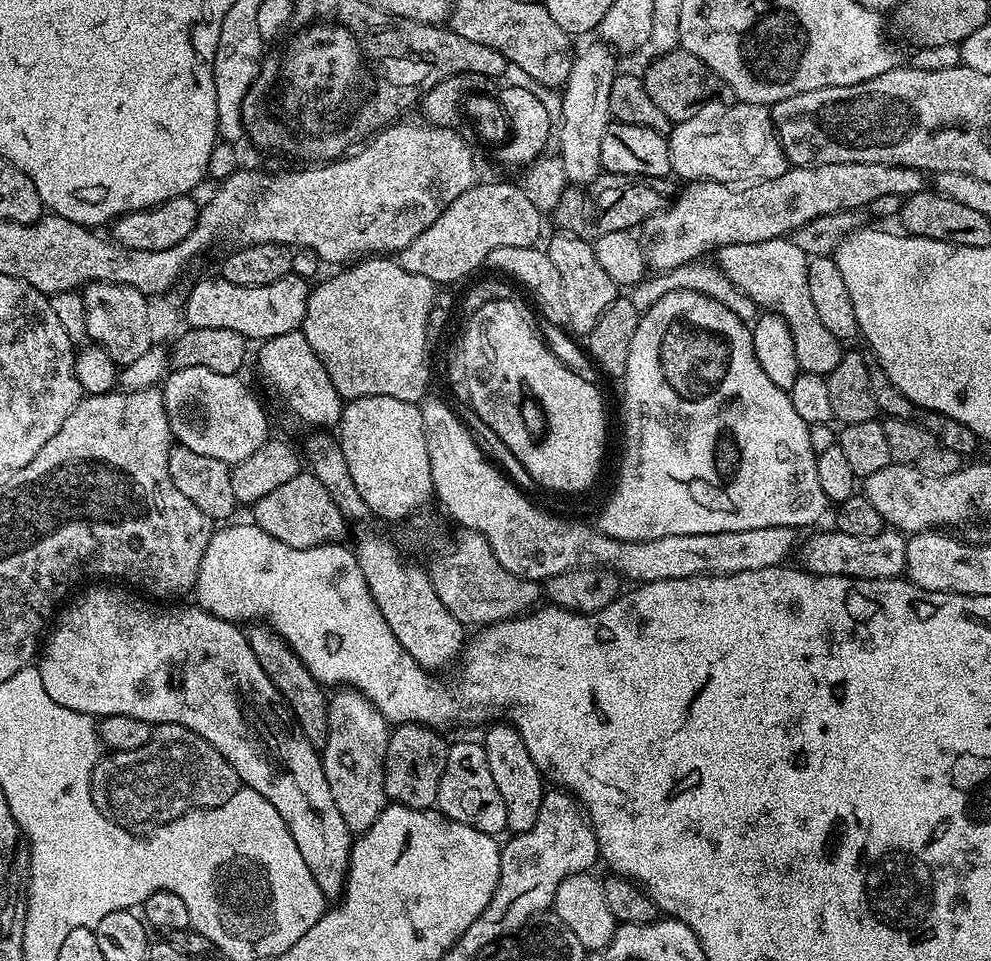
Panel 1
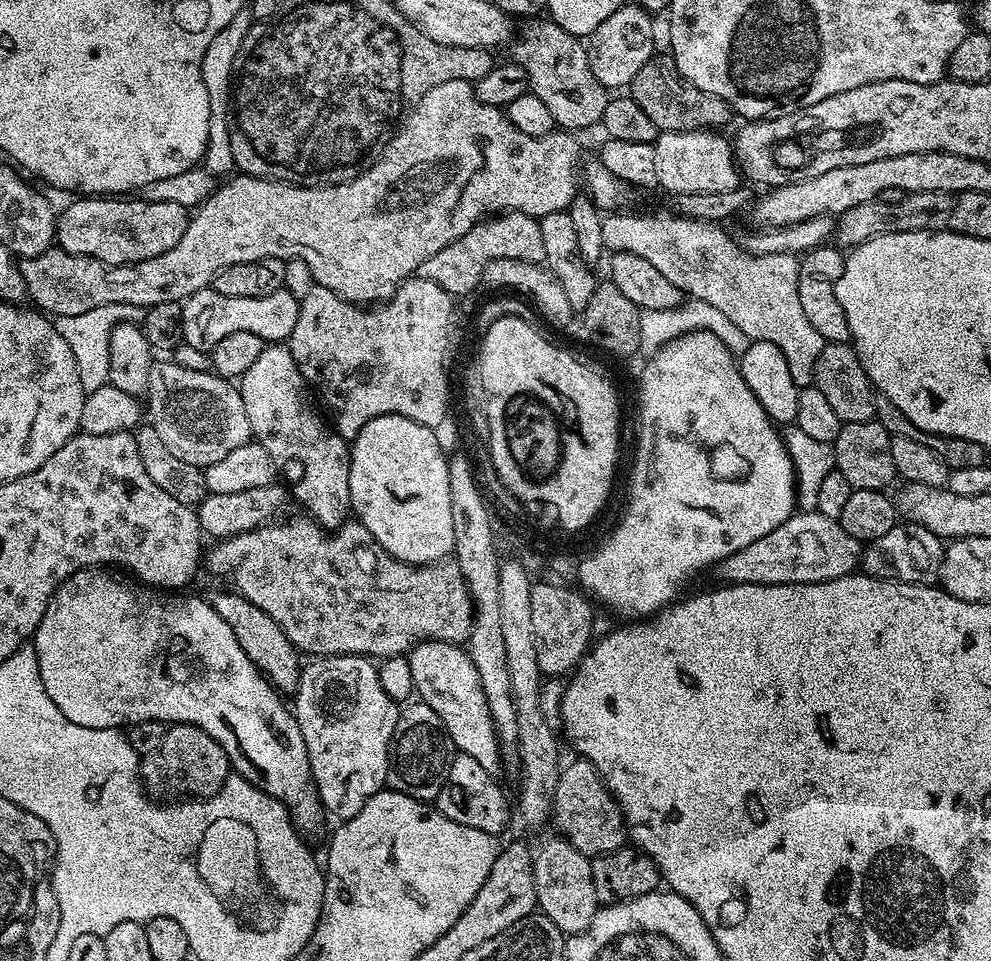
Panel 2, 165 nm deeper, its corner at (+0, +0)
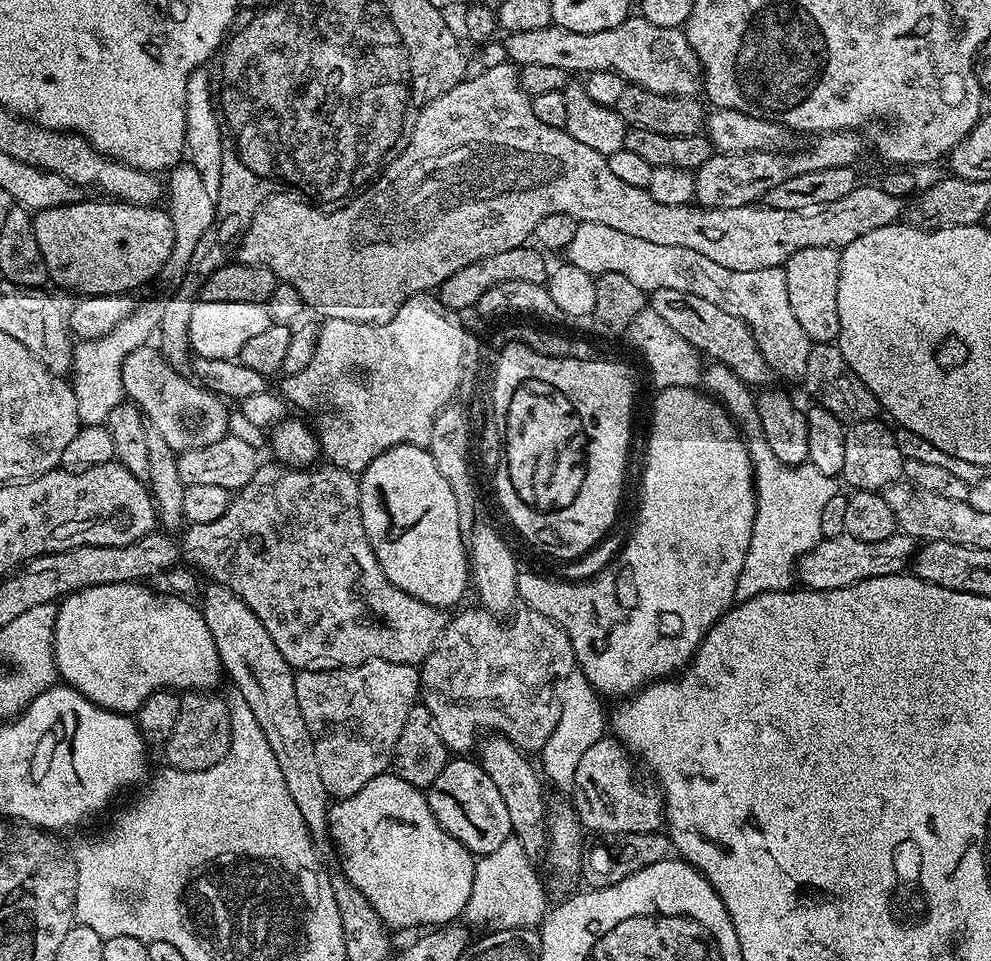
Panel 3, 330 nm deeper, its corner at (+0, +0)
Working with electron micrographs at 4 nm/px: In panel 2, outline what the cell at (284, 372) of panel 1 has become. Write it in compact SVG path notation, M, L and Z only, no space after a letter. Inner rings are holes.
M270 344L267 345L262 354L258 356L257 361L250 366L249 370L246 370L246 374L242 377L239 377L238 387L240 390L240 397L242 398L243 406L246 407L246 416L250 420L250 426L252 430L252 435L255 438L255 441L262 445L262 447L266 450L267 454L269 454L271 461L274 462L277 473L285 480L292 485L290 487L291 493L293 497L297 498L297 500L305 507L303 508L310 516L312 516L313 520L320 525L325 531L335 531L343 525L350 516L351 513L351 500L350 500L350 492L349 492L349 458L350 458L350 448L340 435L335 432L335 429L327 423L324 419L322 420L321 416L318 414L311 398L312 395L310 386L305 379L304 375L301 374L301 371L298 370L297 363L294 362L293 354L287 348L287 345L284 344Z

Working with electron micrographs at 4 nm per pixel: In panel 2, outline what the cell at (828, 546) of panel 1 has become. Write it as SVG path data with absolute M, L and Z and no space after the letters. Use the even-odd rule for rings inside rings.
M898 522L882 538L874 538L863 545L859 567L863 575L879 580L897 580L903 584L937 583L940 563L944 557L946 544L939 536L926 530L920 524Z

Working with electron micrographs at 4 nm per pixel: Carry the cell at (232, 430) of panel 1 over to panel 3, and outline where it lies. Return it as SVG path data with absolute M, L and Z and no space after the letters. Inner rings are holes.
M145 346L131 352L126 358L126 362L122 362L122 386L125 397L140 407L146 420L154 425L163 438L166 438L167 445L172 447L177 454L198 450L202 446L210 446L222 437L229 435L228 408L226 406L228 404L220 396L209 392L197 383L195 379L175 373L168 365L167 358L160 353L159 347Z

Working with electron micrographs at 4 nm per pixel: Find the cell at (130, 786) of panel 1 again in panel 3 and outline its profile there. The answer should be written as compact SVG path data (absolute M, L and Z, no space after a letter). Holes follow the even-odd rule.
M184 692L180 696L178 722L174 725L174 734L170 734L162 752L168 755L166 764L169 768L177 768L183 772L210 770L216 762L222 762L226 758L231 741L232 723L227 699L219 700L212 692Z

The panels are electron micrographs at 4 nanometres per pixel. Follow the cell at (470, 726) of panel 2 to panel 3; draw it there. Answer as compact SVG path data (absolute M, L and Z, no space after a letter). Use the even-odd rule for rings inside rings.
M488 734L479 741L478 763L486 774L490 774L498 794L502 794L502 802L506 802L506 810L510 814L512 836L522 842L522 850L531 858L543 857L548 846L548 806L544 800L545 781L538 771L537 765L532 764L529 757L514 742L499 734Z

